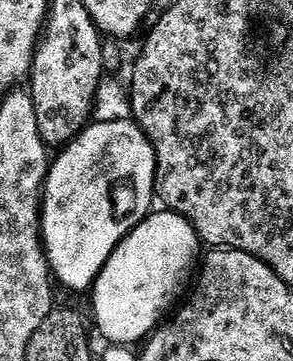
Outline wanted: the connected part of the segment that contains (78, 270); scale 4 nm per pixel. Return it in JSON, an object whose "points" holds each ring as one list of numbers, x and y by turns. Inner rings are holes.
{"points":[[145,136,133,140,107,138,105,154,93,160,93,150,87,148,87,152,83,150,81,155,81,151,78,151,78,143,74,139,57,155,59,156,51,170,51,176,55,180,49,181,45,186,46,189,41,193,42,199,52,203,54,209,53,216,49,220,51,236,47,236,48,247,45,250,47,264,53,268,52,273,57,282,59,280,65,287,75,292,88,291,101,273,106,260,113,254,114,248,151,212,151,198,155,196,156,187,156,150],[109,178,111,181,135,180,137,186,127,186,127,184,119,186,117,202,109,202]]}

